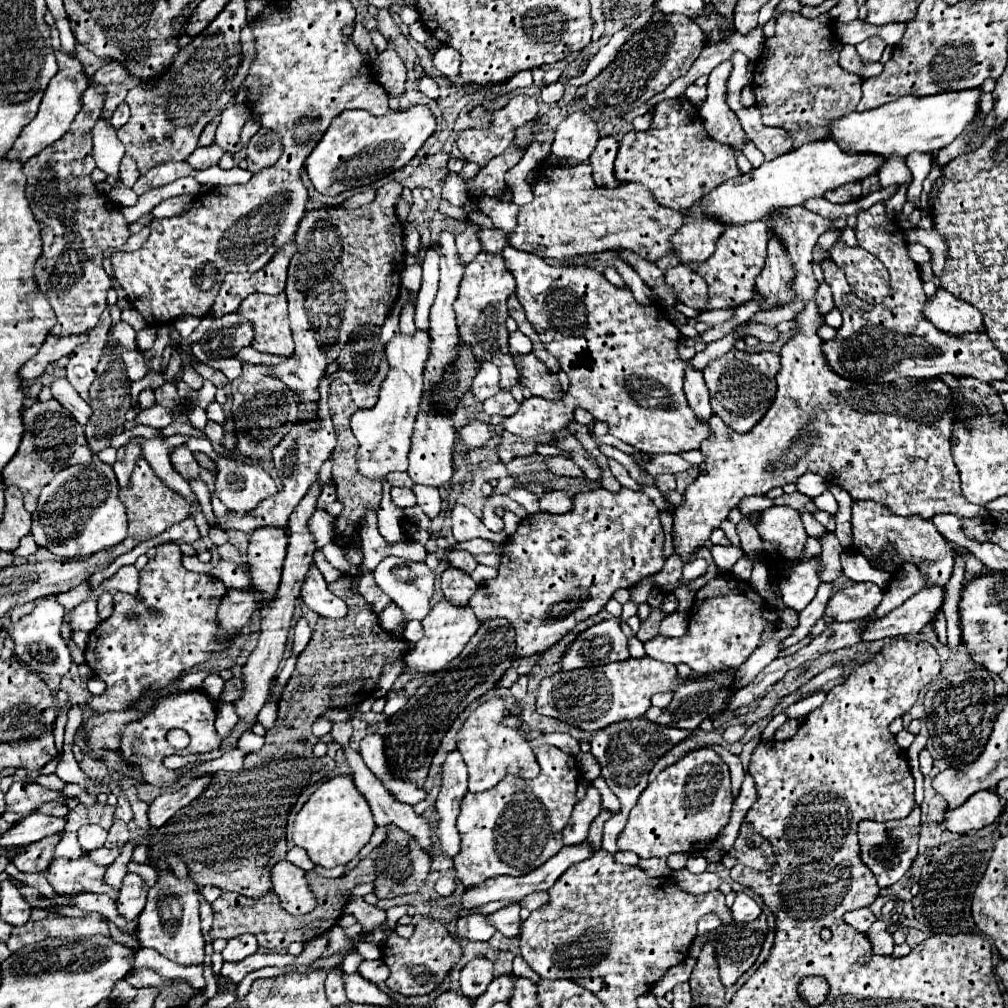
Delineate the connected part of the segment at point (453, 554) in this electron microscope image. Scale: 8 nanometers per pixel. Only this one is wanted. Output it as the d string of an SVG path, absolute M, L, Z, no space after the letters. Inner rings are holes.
M452 549L452 551L448 553L448 563L450 563L450 567L458 567L458 569L462 569L462 571L466 571L466 573L472 573L472 571L476 569L474 557L472 557L470 553L458 551L458 549Z

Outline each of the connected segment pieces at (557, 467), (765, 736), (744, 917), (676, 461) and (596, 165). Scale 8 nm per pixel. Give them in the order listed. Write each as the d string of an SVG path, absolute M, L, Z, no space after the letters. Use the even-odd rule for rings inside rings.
M544 457L544 463L548 467L550 473L554 475L564 475L564 477L584 477L584 471L572 461L572 459L566 459L566 457Z
M785 714L783 716L779 716L779 720L771 720L768 725L765 727L760 740L767 741L773 739L775 731L782 726L787 721L787 717Z
M736 893L736 901L732 905L732 919L738 921L738 923L748 923L752 919L758 919L758 915L762 913L760 905L748 897L746 893Z
M666 453L666 455L642 455L644 459L644 467L646 471L656 477L656 475L662 475L662 473L672 473L672 475L678 475L678 473L684 473L692 467L698 467L698 465L692 465L688 463L684 457L680 455L672 455L672 453Z
M602 137L590 155L590 165L594 169L592 177L598 187L618 187L620 183L614 177L614 159L616 159L618 141L614 137Z

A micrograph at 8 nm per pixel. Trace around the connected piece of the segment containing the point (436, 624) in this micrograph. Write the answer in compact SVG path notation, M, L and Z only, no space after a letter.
M444 599L432 607L426 619L422 619L422 627L424 627L424 639L416 643L410 655L402 657L402 665L404 665L404 671L410 671L414 675L432 675L442 671L446 663L454 661L462 653L468 639L472 639L472 635L476 635L478 631L478 619L474 611L470 611L470 607L456 607Z

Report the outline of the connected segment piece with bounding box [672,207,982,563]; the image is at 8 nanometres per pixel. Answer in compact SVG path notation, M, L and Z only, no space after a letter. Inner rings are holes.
M788 207L770 215L772 231L782 237L788 247L790 259L796 269L796 279L792 289L798 299L806 299L806 309L796 317L798 333L796 337L784 345L782 369L776 377L778 393L762 417L762 421L750 429L748 433L736 433L722 423L722 419L712 413L710 427L712 435L700 447L706 455L706 461L700 465L700 477L688 485L682 503L674 511L674 547L684 563L694 559L694 553L710 541L714 529L728 517L728 513L740 503L742 497L748 495L766 495L774 487L784 487L786 483L796 483L800 475L806 471L822 475L830 485L840 485L846 489L856 501L876 501L894 511L896 515L922 515L930 519L938 513L954 513L958 517L970 519L974 515L982 515L980 505L972 505L966 501L960 489L958 469L952 461L950 453L950 429L954 419L952 391L940 379L900 379L900 383L886 385L862 385L836 375L830 367L826 367L822 359L822 339L818 337L820 315L814 303L814 293L818 281L812 273L812 249L818 237L830 229L832 221L814 215L806 207Z

